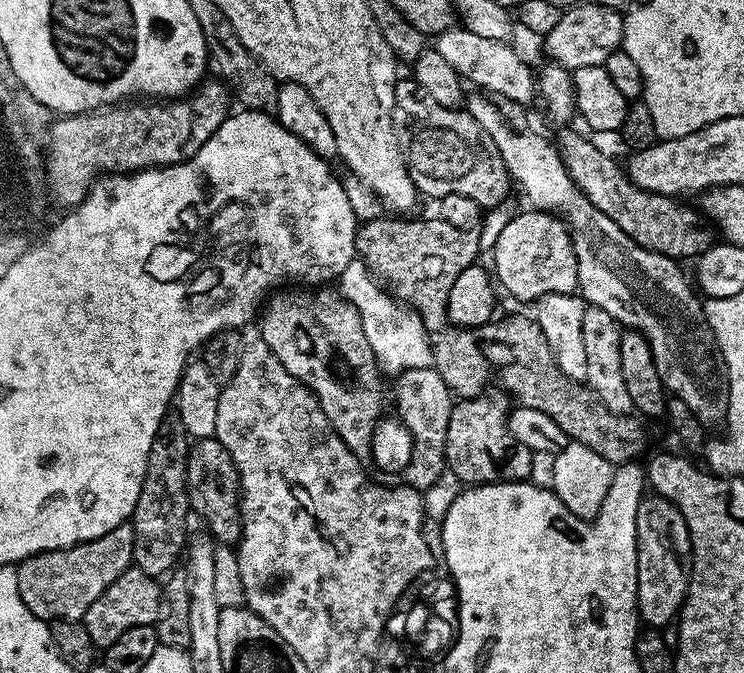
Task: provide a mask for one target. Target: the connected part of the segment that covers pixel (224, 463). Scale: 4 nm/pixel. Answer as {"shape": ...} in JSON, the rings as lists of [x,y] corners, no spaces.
{"shape":[[[214,438],[196,440],[188,450],[188,507],[208,523],[207,531],[220,546],[240,543],[240,475],[234,466],[234,458]]]}

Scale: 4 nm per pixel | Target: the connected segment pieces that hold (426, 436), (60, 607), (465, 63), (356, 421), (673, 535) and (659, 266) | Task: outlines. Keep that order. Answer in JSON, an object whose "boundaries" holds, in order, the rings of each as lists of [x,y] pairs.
{"boundaries":[[[[407,368],[399,373],[396,380],[395,415],[404,424],[412,439],[412,457],[402,473],[403,483],[424,493],[434,486],[438,478],[446,471],[446,426],[450,424],[450,414],[454,397],[452,391],[442,382],[442,378],[430,368]]],[[[126,523],[110,530],[110,534],[102,534],[102,538],[27,556],[15,565],[18,594],[22,594],[22,602],[26,602],[30,614],[34,614],[39,620],[83,621],[86,610],[94,606],[94,598],[103,594],[106,586],[114,582],[114,578],[133,567],[133,546],[134,530],[131,523]]],[[[453,26],[448,28],[446,31],[442,31],[436,34],[433,39],[432,46],[436,52],[445,58],[446,62],[450,66],[454,67],[456,73],[458,73],[461,79],[465,81],[470,80],[476,84],[477,89],[486,91],[491,95],[502,95],[514,102],[518,102],[525,106],[531,105],[531,100],[535,101],[538,96],[538,76],[530,65],[526,64],[523,58],[510,46],[511,43],[498,39],[485,38],[479,34],[467,29],[465,26]]],[[[328,290],[277,291],[263,305],[258,316],[258,327],[266,346],[270,346],[278,362],[282,362],[294,378],[308,385],[308,389],[315,394],[338,438],[346,442],[349,450],[360,454],[363,448],[365,451],[369,447],[372,429],[382,416],[382,373],[362,330],[356,307],[339,295],[331,296],[324,291]]],[[[659,494],[645,495],[638,506],[636,545],[638,546],[636,611],[639,619],[647,627],[661,630],[669,627],[679,617],[680,608],[688,597],[692,555],[692,543],[686,518],[682,518],[678,506],[674,506],[672,500]]],[[[469,95],[466,110],[490,134],[494,146],[498,146],[498,154],[502,154],[502,162],[506,166],[509,177],[520,183],[524,196],[533,209],[550,212],[560,217],[568,225],[568,233],[574,246],[574,258],[578,262],[578,292],[588,304],[598,306],[610,314],[625,329],[640,332],[646,342],[650,342],[650,354],[654,354],[654,366],[658,366],[658,374],[662,378],[665,389],[675,399],[686,402],[690,410],[700,419],[701,424],[711,426],[725,419],[728,414],[728,374],[724,359],[720,356],[720,347],[710,330],[710,316],[700,305],[701,297],[697,289],[684,277],[679,263],[657,252],[646,250],[627,236],[624,231],[602,210],[598,210],[578,190],[578,186],[570,178],[566,166],[560,157],[560,149],[551,139],[539,136],[535,130],[519,132],[508,124],[506,118],[499,113],[498,106],[487,95]]]]}

